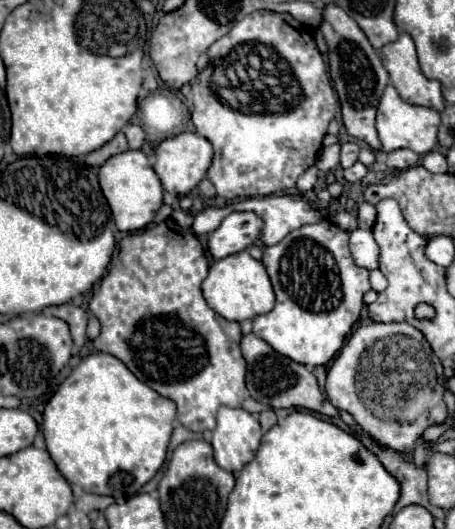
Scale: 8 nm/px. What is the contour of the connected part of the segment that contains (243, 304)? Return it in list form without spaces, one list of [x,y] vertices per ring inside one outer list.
[[[248,251],[218,259],[210,267],[208,277],[202,281],[202,295],[210,309],[214,309],[224,319],[238,323],[244,319],[254,319],[256,315],[264,315],[274,307],[274,291],[268,273],[264,271],[264,265],[260,261],[250,257]]]

